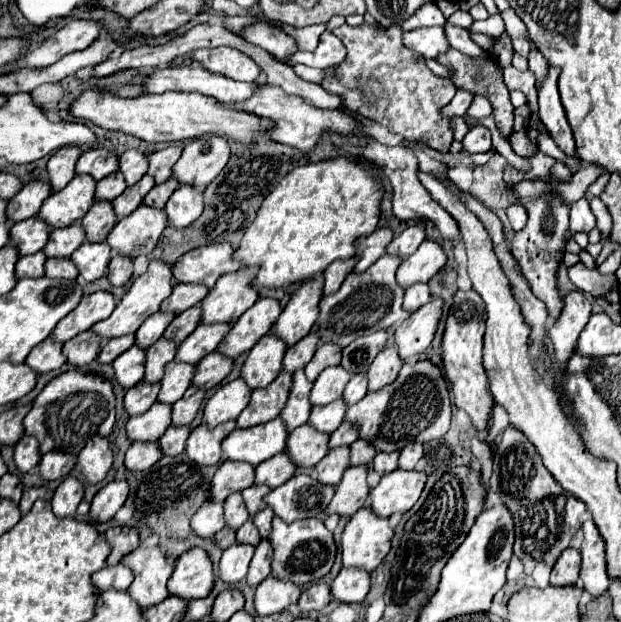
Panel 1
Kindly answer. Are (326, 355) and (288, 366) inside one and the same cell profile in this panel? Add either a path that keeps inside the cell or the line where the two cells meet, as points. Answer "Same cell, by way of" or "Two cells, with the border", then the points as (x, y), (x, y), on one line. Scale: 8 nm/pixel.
Two cells, with the border (304, 369), (315, 355), (320, 343)

